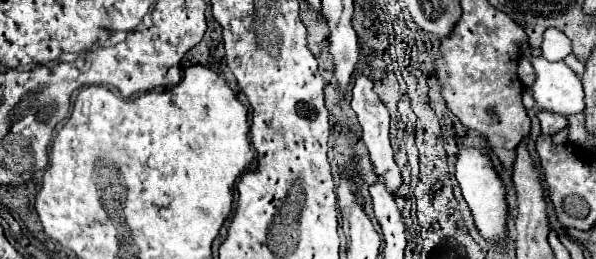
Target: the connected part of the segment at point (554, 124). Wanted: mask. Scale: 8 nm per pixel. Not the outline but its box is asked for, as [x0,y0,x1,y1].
[538,111,568,135]

